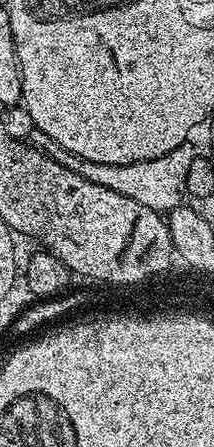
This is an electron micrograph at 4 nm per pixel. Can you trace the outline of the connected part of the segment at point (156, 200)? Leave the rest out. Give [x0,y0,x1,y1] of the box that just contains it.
[27,129,197,214]

